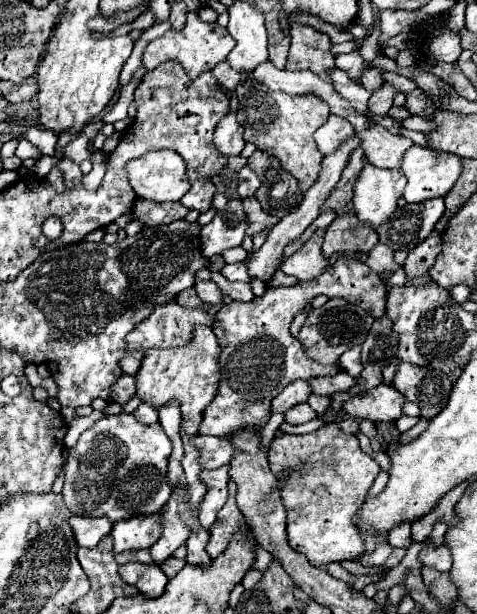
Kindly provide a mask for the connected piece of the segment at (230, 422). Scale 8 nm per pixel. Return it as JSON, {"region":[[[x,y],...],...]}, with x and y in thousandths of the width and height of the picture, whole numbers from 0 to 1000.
{"region":[[[621,464],[562,467],[549,484],[520,493],[486,490],[453,510],[444,539],[465,565],[465,617],[449,653],[428,669],[419,689],[423,708],[470,712],[503,699],[537,702],[566,682],[566,656],[600,627],[633,617],[633,611],[700,611],[700,598],[679,598],[642,581],[633,559],[608,546],[608,526],[637,497],[642,493]]]}

